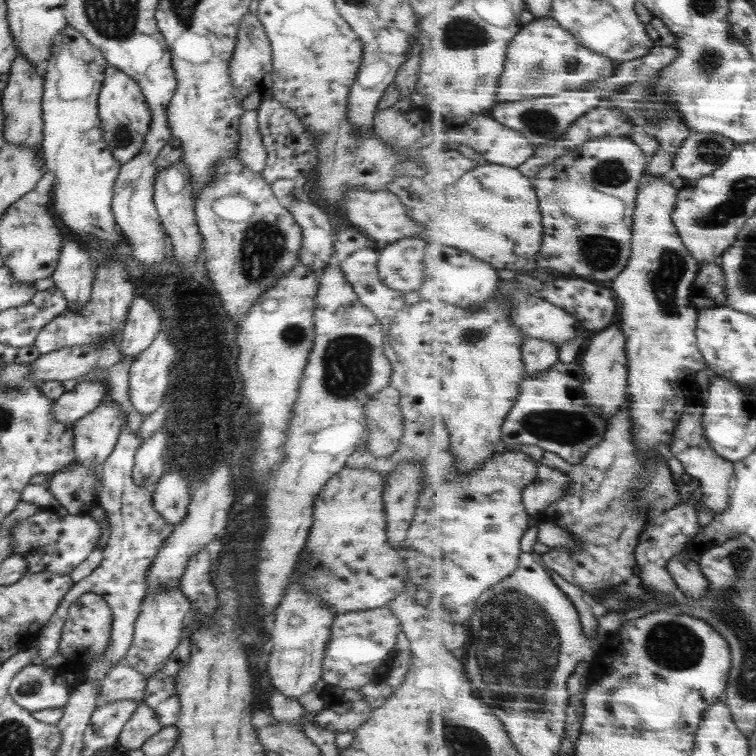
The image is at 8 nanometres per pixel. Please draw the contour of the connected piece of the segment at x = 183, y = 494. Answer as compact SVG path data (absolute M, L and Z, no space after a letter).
M180 472L162 475L153 493L154 510L173 528L183 523L189 509L188 480Z

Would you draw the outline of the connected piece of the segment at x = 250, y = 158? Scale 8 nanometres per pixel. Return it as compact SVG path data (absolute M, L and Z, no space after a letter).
M247 110L241 116L239 135L237 157L252 172L262 172L267 161L267 152L258 128L257 110Z

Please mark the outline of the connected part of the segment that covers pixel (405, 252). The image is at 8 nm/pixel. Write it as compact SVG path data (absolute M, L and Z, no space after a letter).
M406 238L406 246L398 246L398 264L392 268L392 274L386 264L384 268L378 264L378 278L398 292L418 290L424 278L425 246L426 242L422 238Z

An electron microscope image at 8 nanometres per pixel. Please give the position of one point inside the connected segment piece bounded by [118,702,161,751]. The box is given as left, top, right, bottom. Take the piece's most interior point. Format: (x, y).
(143, 724)

